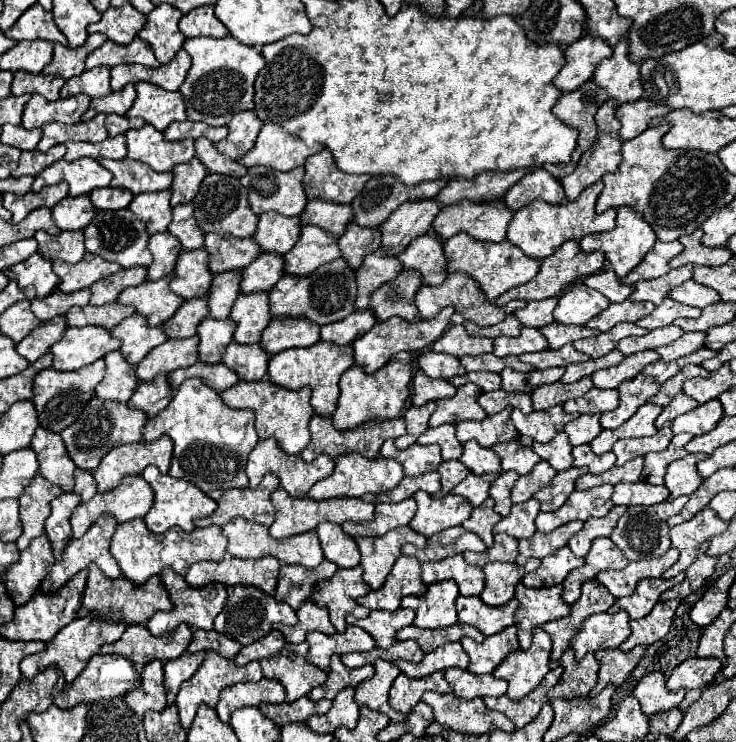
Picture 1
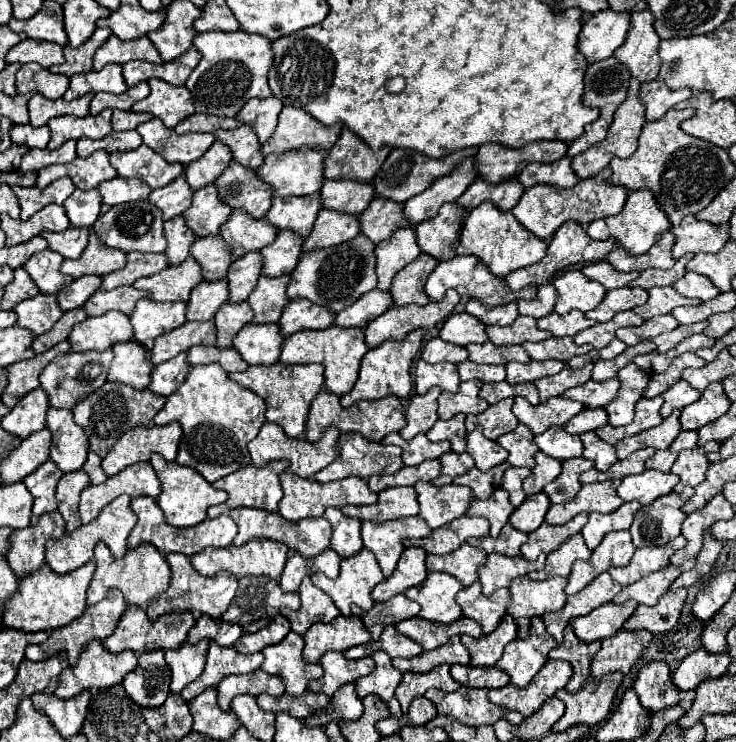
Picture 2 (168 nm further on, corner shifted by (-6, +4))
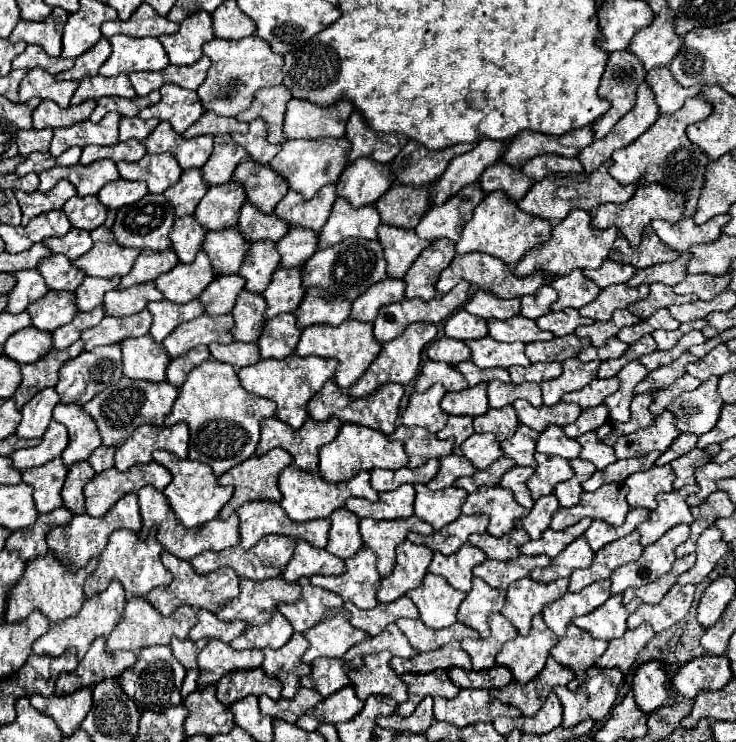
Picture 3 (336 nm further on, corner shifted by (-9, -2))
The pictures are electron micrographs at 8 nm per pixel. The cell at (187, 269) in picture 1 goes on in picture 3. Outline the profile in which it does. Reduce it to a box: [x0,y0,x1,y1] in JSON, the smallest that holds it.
[202,228,250,276]

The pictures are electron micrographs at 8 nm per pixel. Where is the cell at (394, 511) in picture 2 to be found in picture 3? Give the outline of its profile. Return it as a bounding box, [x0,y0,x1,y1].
[346,484,414,520]

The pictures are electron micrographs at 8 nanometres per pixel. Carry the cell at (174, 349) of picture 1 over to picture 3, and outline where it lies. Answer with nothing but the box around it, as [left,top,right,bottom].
[162,314,234,358]

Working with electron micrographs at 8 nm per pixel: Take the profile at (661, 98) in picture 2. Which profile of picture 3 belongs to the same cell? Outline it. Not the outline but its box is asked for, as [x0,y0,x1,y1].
[646,66,700,112]

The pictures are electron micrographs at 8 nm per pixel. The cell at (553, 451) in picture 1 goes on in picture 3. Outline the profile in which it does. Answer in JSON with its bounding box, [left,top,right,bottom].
[536,426,580,460]

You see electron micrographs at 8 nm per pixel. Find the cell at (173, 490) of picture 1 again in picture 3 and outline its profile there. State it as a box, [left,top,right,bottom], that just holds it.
[154,450,232,528]

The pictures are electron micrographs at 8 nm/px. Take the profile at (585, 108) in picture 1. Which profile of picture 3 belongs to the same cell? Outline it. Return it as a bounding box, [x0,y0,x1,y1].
[592,50,646,138]

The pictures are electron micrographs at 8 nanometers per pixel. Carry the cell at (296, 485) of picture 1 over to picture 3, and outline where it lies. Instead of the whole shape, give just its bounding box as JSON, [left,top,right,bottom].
[256,418,342,472]

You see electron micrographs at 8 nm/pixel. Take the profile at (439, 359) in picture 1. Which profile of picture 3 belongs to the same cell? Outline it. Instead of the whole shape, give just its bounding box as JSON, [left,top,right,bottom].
[428,338,470,364]

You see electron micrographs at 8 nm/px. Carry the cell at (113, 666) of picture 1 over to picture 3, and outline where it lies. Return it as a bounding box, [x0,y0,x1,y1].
[54,638,136,696]

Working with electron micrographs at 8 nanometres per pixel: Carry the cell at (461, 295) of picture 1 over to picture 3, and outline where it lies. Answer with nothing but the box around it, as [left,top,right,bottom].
[436,252,544,298]

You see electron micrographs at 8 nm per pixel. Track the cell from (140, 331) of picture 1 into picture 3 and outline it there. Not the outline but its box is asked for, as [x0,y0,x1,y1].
[148,298,204,342]

